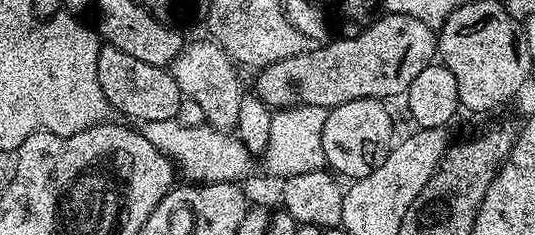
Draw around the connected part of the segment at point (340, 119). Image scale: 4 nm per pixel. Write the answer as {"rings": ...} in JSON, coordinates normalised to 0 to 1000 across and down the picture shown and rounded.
{"rings":[[[669,421],[645,430],[645,447],[630,447],[613,468],[600,596],[609,706],[628,749],[643,745],[649,770],[690,753],[690,736],[697,736],[697,719],[720,685],[735,621],[731,489],[723,455],[721,434],[707,421]]]}

